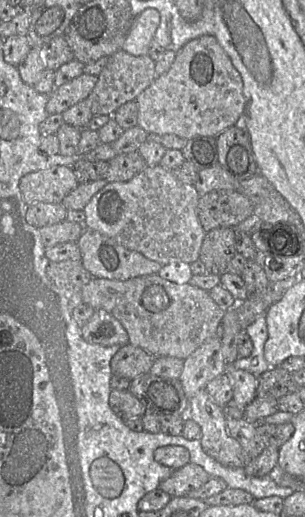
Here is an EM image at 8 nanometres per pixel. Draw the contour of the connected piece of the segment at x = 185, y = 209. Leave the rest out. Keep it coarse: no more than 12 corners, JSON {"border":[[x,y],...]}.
{"border":[[161,165],[112,182],[84,226],[162,266],[199,259],[200,195]]}

